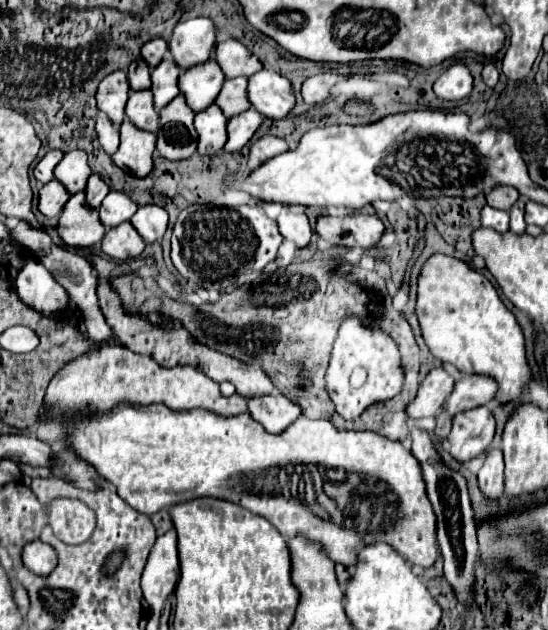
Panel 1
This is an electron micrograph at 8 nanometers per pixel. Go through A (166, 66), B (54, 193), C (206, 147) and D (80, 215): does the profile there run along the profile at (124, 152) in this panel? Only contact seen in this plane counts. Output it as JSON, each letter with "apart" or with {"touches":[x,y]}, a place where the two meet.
{"A":"apart","B":"apart","C":"apart","D":"apart"}

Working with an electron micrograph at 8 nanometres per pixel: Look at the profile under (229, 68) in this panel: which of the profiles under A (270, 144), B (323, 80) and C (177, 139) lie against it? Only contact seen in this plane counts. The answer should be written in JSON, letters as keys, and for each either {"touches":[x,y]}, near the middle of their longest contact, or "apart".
{"A":"apart","B":"apart","C":"apart"}

